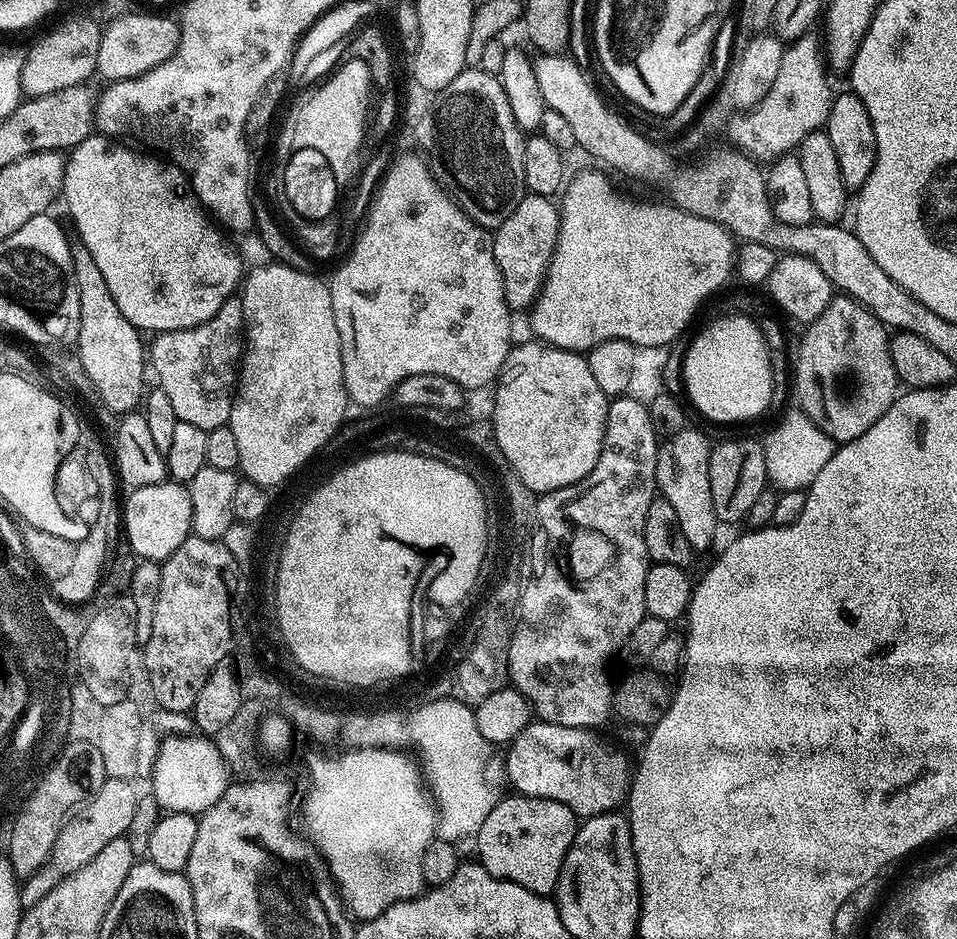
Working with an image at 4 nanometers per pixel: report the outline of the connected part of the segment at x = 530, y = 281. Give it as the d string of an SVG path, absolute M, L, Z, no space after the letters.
M525 194L522 202L514 206L514 214L494 229L494 262L498 262L498 270L502 274L509 309L531 309L540 295L560 233L560 209L552 203L547 196Z

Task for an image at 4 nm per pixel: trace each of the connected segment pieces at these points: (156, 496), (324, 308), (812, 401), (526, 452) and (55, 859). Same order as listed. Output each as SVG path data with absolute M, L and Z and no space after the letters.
M165 482L154 486L142 486L133 488L127 493L128 501L123 501L122 516L124 512L124 532L128 535L128 544L137 552L140 560L155 560L163 562L186 542L186 538L193 535L192 531L192 503L187 487L180 482Z
M279 262L267 263L249 276L247 273L242 284L246 347L238 368L239 384L227 426L234 430L234 439L238 442L239 471L243 479L272 490L325 447L345 422L350 401L342 374L342 346L334 322L331 287L312 272L299 272Z
M843 294L833 295L832 300L818 314L818 318L803 329L804 337L800 345L794 348L794 400L797 400L799 411L811 418L834 442L843 442L866 434L882 414L896 400L898 381L892 355L888 349L890 343L889 329L870 311L863 308L858 301Z
M543 342L535 343L517 343L509 350L500 375L494 381L496 397L492 400L490 423L506 462L532 493L543 494L577 484L594 470L604 441L610 397L598 387L587 355L553 348Z
M107 777L102 790L92 793L87 803L81 807L85 808L80 813L77 811L61 828L58 838L52 845L51 859L40 867L40 871L21 883L19 887L21 909L27 910L38 906L38 902L42 902L42 898L46 898L46 894L50 894L50 890L58 886L58 882L74 874L74 870L82 870L82 866L86 866L86 862L90 862L90 858L95 858L109 842L114 842L114 838L127 833L130 821L134 818L134 806L138 799L138 791L136 792L134 785L136 784L131 779Z

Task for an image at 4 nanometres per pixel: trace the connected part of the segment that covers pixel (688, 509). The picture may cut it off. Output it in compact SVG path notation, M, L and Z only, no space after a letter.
M686 426L678 434L667 437L660 445L658 454L658 466L656 467L656 487L659 495L674 510L678 518L678 526L682 526L682 534L686 542L690 542L693 553L704 552L716 540L716 528L718 521L714 514L714 498L710 498L710 454L712 444L698 429Z

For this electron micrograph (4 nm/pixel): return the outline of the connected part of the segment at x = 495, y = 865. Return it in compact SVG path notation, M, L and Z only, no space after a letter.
M511 794L497 799L494 810L474 837L478 863L491 876L514 882L539 896L551 897L562 870L562 862L576 837L578 818L570 806L546 798Z

